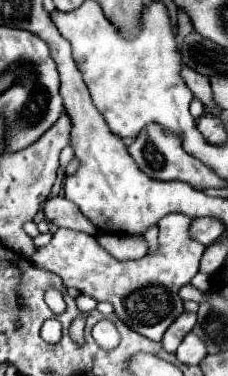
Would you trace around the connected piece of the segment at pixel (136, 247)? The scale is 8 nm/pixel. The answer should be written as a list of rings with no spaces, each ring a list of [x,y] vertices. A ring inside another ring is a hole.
[[[99,234],[99,244],[119,260],[135,260],[147,254],[145,236],[115,236],[115,234]]]

